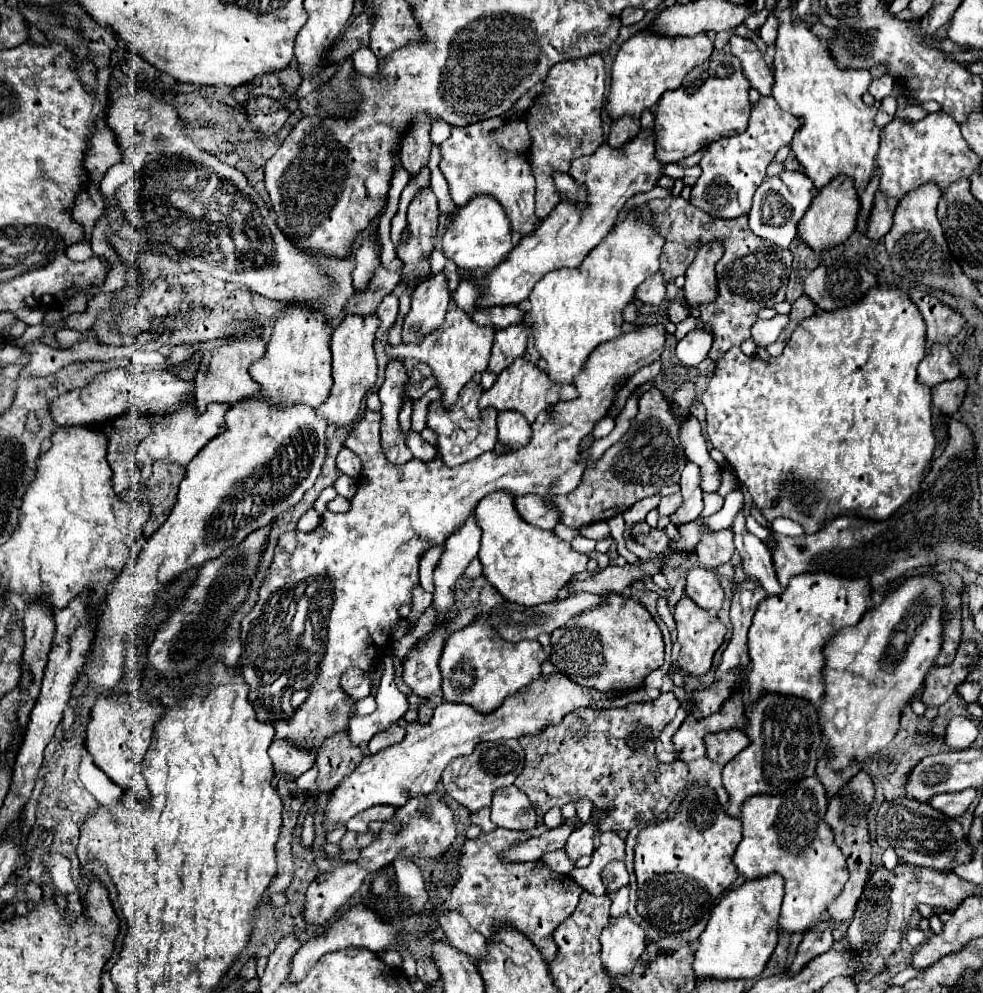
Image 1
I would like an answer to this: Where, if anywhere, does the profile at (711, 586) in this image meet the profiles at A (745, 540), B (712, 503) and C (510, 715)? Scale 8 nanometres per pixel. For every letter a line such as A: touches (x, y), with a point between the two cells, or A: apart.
A: apart
B: apart
C: apart

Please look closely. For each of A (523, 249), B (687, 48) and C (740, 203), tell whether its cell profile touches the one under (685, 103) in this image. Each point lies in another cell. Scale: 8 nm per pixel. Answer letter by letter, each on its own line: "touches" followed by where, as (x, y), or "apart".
A: touches (654, 148)
B: touches (682, 79)
C: touches (736, 133)

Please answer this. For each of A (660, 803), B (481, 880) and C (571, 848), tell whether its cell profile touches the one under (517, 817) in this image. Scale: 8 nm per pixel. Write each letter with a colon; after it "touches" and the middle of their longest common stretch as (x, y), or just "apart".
A: touches (529, 801)
B: touches (510, 829)
C: apart

